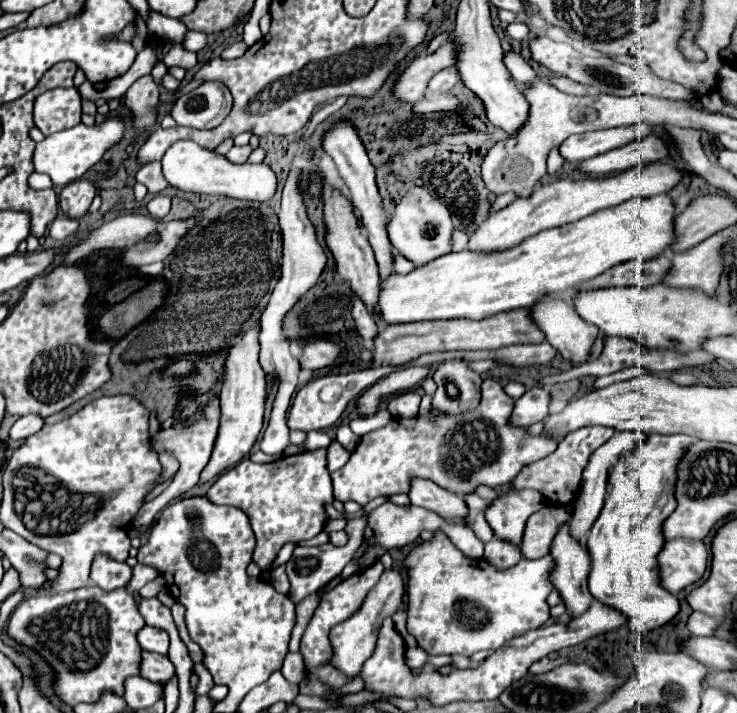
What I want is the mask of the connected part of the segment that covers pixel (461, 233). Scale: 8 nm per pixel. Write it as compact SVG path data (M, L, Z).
M454 230L452 234L452 251L460 252L468 246L468 236L465 230Z

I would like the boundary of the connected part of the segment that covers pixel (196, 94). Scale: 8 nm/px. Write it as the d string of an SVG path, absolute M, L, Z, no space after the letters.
M208 80L192 92L180 96L170 114L180 126L188 128L214 128L218 126L232 106L228 88L218 80Z

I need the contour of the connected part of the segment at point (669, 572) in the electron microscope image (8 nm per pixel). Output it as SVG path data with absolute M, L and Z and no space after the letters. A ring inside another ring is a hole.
M678 538L666 542L658 554L660 584L670 594L678 594L704 576L706 558L708 550L702 540Z

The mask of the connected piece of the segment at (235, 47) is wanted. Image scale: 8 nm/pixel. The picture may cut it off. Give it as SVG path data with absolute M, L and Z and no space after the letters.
M240 40L240 42L234 42L230 48L226 48L226 50L222 52L222 58L224 58L224 60L230 60L230 58L240 58L246 50L248 50L248 46Z

